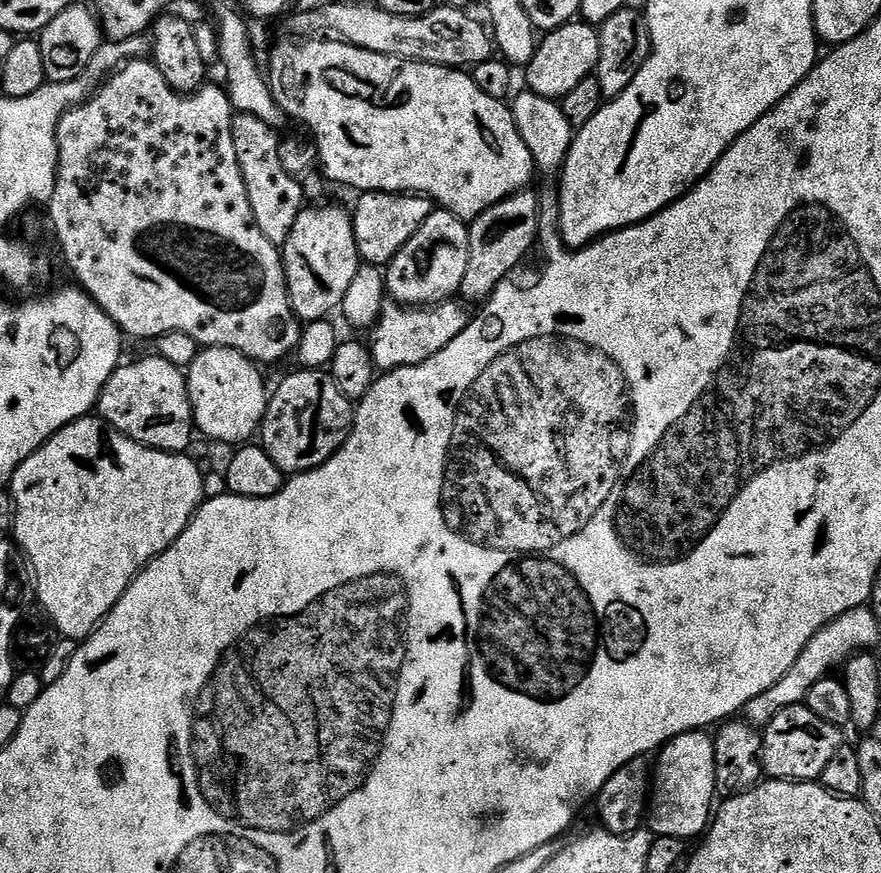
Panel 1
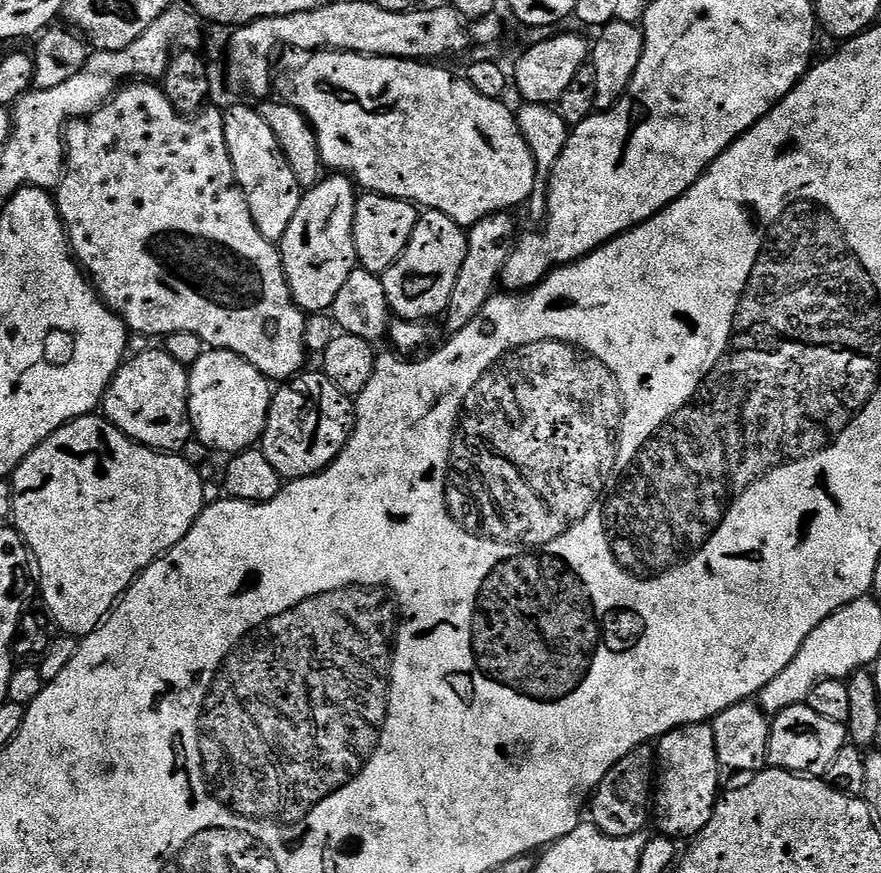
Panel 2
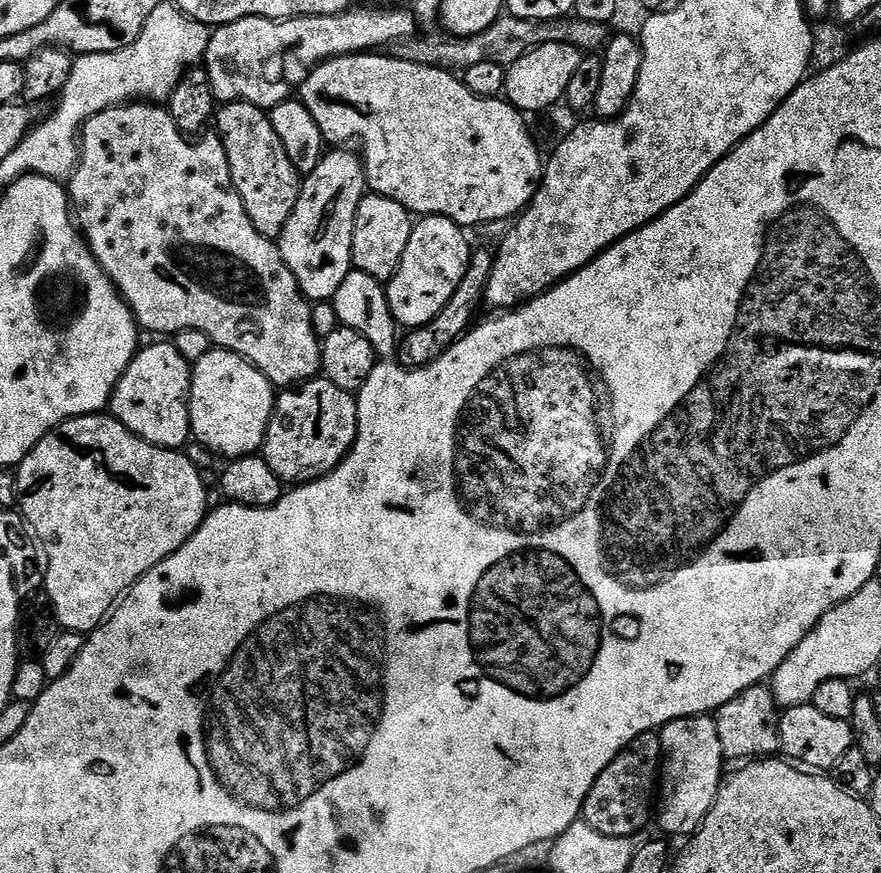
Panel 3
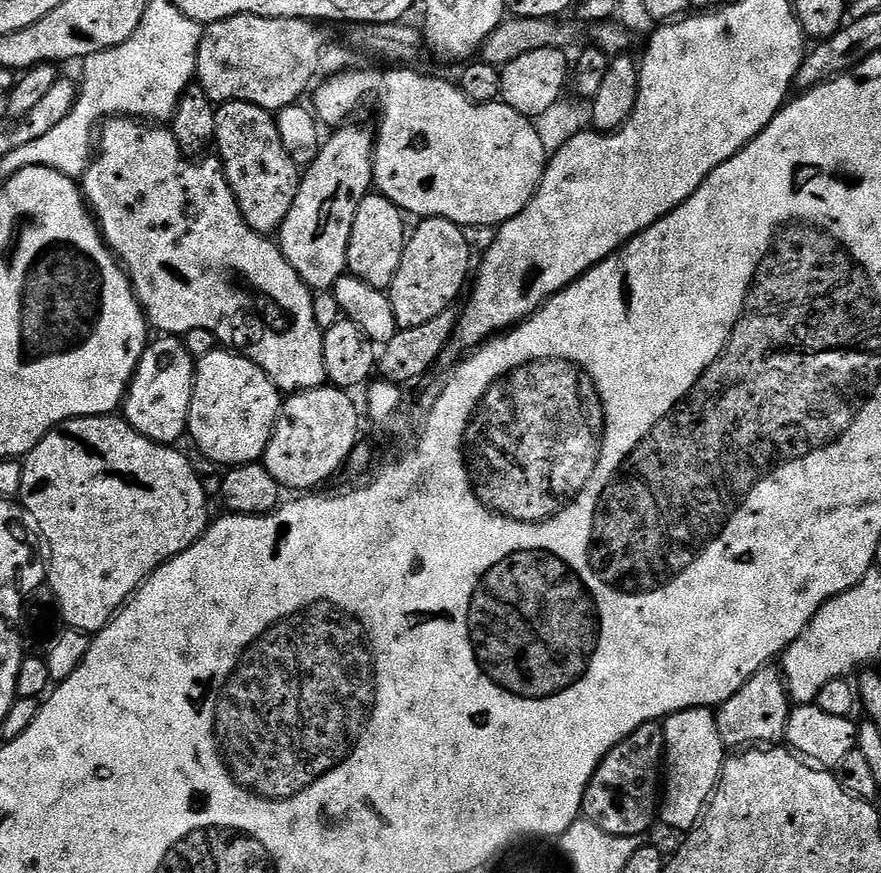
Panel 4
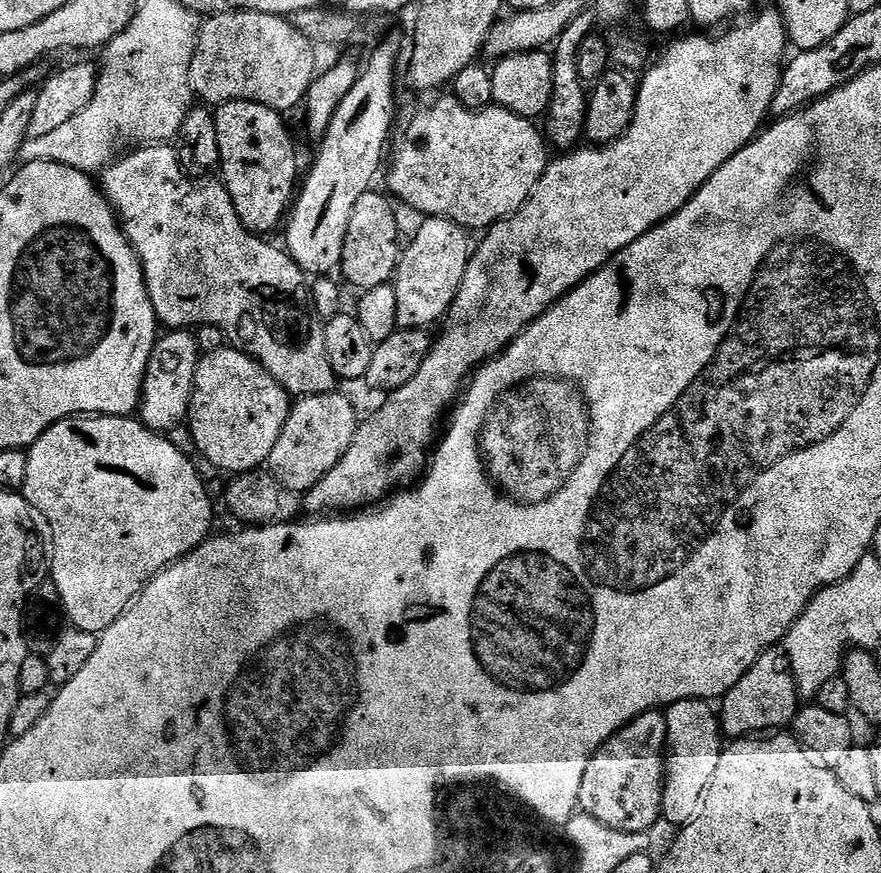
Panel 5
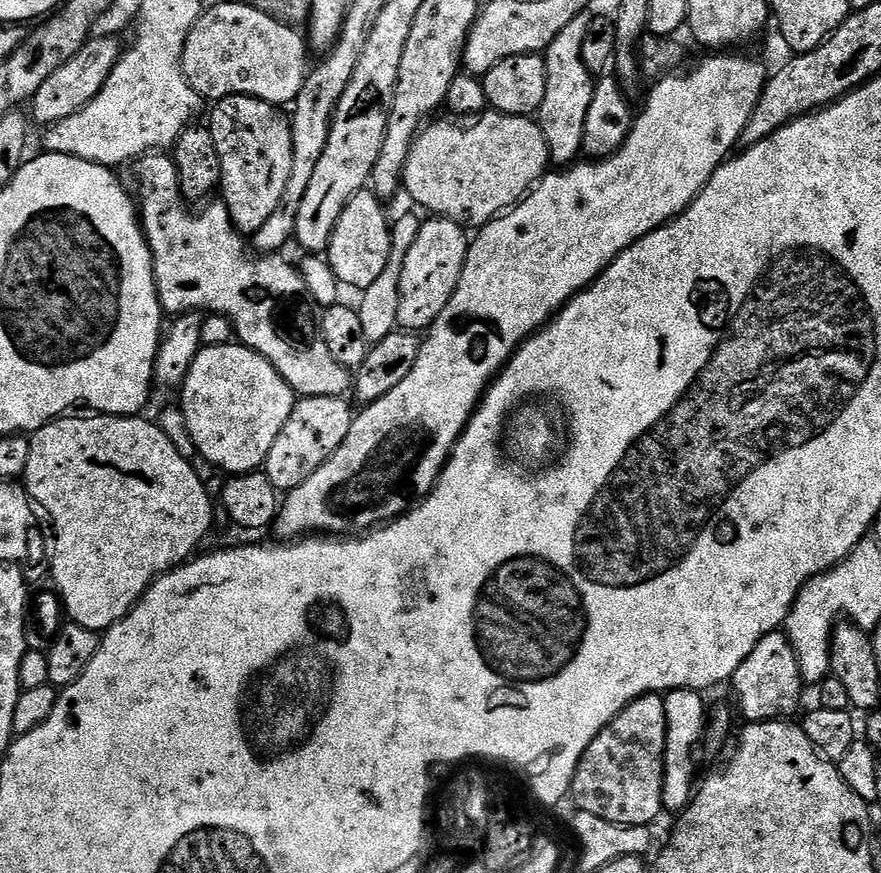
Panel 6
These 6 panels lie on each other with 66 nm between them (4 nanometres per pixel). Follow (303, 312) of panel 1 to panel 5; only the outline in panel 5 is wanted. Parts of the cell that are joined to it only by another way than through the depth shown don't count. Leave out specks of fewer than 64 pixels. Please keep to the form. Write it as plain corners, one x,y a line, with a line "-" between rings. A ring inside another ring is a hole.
396,36
382,41
369,54
350,94
342,98
330,122
330,130
326,130
323,140
319,141
320,153
308,177
305,180
303,177
302,187
286,220
286,251
306,274
332,274
339,269
350,214
354,212
358,198
375,185
372,183
376,180
376,171
380,163
381,168
385,163
384,147
388,144
392,119
396,116
396,59
399,56
400,40

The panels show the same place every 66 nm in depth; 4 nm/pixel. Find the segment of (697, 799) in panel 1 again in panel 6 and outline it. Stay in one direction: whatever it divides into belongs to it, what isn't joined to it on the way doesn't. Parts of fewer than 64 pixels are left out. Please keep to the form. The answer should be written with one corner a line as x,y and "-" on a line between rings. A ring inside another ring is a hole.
675,688
664,696
664,705
666,706
666,750
664,751
664,785
662,786
663,811
665,813
673,812
679,814
688,807
694,795
694,785
696,780
696,747
700,740
705,739
708,721
710,719
709,705
704,705
704,700
699,691
695,688

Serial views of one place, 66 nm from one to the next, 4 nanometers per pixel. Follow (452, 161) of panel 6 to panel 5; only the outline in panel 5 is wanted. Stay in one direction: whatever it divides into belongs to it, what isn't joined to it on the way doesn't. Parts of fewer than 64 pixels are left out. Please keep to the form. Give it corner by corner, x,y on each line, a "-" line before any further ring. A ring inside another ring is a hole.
445,94
429,108
422,109
401,134
396,144
396,153
393,156
391,153
387,165
387,191
397,201
400,199
414,211
421,212
421,217
441,216
444,220
453,220
465,230
487,230
505,216
515,214
532,197
534,186
549,166
550,148
545,133
541,129
539,132
536,126
533,121
499,106
475,112
462,106
462,102
458,102
455,96

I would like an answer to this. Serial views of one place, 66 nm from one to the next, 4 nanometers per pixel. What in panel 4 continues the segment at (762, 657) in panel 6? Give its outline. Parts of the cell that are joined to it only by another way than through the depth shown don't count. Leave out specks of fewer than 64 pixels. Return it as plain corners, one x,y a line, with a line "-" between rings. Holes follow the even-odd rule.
766,666
758,670
725,704
715,709
718,734
722,734
725,749
740,750
745,746
772,746
784,740
788,716
793,705
788,698
788,685
785,684
781,669

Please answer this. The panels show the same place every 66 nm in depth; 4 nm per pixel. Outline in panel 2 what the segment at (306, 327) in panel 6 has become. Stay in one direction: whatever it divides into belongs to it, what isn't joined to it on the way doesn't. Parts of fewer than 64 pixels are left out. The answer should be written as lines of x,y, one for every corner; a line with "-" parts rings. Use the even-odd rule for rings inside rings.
132,82
127,86
121,87
112,99
107,100
97,112
92,112
88,116
81,116
79,120
68,121
68,127
64,129
64,147
66,149
66,167
64,176
60,179
59,188
55,189
54,199
56,208
60,212
60,220
64,224
64,229
68,232
68,242
70,251
78,261
81,268
90,277
91,283
97,292
100,293
101,300
128,325
133,333
141,332
144,336
157,336
163,338
169,336
172,332
178,330
190,330
190,334
198,334
198,338
202,338
202,342
209,349
223,350
233,352
242,358
246,358
246,362
250,362
257,368
262,375
268,377
272,382
287,382
297,375
305,367
304,356
306,357
306,349
304,345
304,335
306,334
306,314
294,302
292,291
288,285
288,279
284,273
284,263
280,261
280,254
277,245
271,240
262,238
262,234
258,234
258,226
254,226
254,218
250,218
250,206
246,206
246,194
242,194
242,190
236,184
236,175
234,174
234,162
230,162
230,150
226,150
226,126
224,125
224,112
221,109
212,108
213,106
205,106
196,113
195,116
184,116
178,110
174,110
174,106
170,102
170,98
166,98
163,87
157,86
152,82

